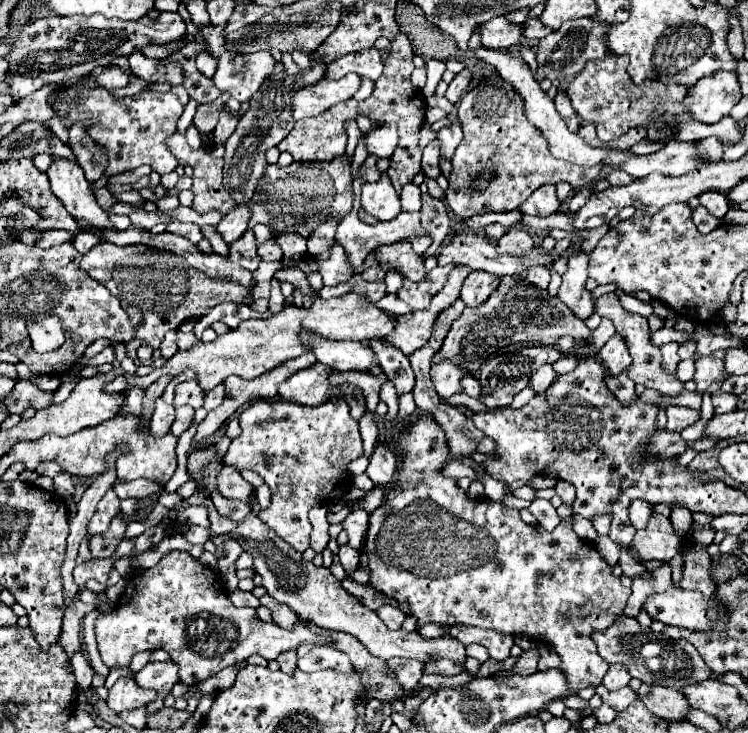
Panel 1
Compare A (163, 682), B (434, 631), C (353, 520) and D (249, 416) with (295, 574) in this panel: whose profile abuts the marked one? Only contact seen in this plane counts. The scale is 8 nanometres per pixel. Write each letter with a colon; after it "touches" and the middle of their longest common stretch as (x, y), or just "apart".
A: apart
B: touches (431, 638)
C: apart
D: touches (278, 535)

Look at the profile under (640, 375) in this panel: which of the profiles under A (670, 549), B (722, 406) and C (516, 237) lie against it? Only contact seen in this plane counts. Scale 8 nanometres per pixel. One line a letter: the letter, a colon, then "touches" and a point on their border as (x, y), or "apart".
A: apart
B: apart
C: apart

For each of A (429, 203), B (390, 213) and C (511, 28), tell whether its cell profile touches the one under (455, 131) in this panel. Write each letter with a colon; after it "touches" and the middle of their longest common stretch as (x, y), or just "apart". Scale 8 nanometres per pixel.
A: apart
B: apart
C: apart

